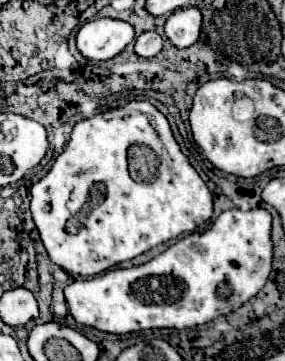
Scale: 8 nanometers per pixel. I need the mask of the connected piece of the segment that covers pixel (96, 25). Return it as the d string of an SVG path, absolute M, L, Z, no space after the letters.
M111 17L87 21L77 31L77 49L91 61L107 61L121 53L135 39L131 23Z

